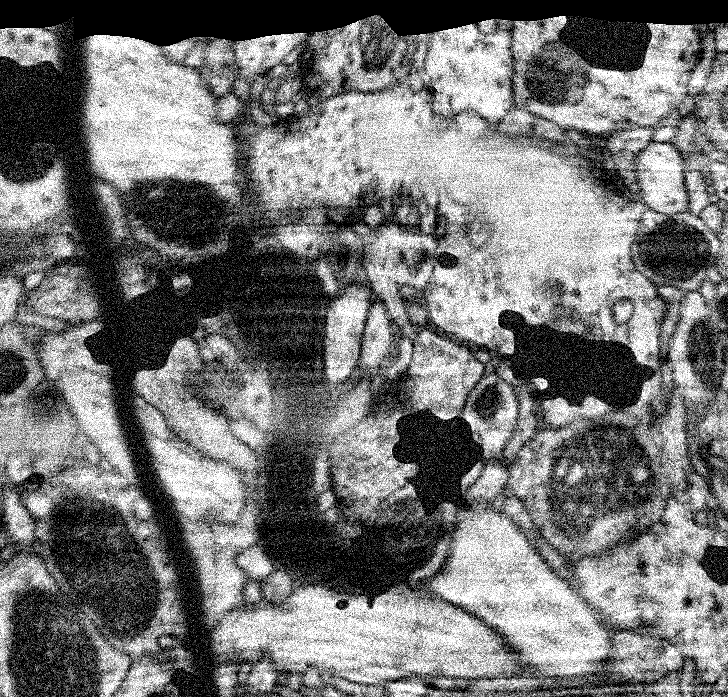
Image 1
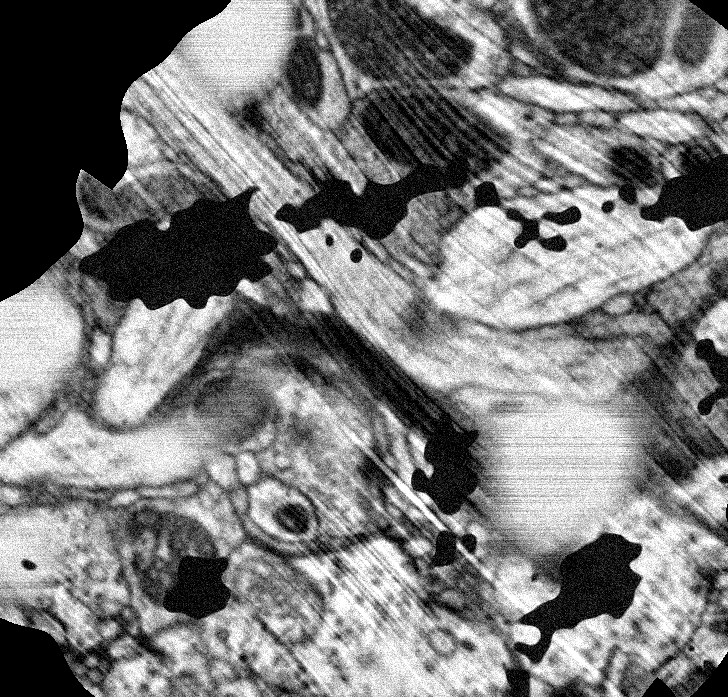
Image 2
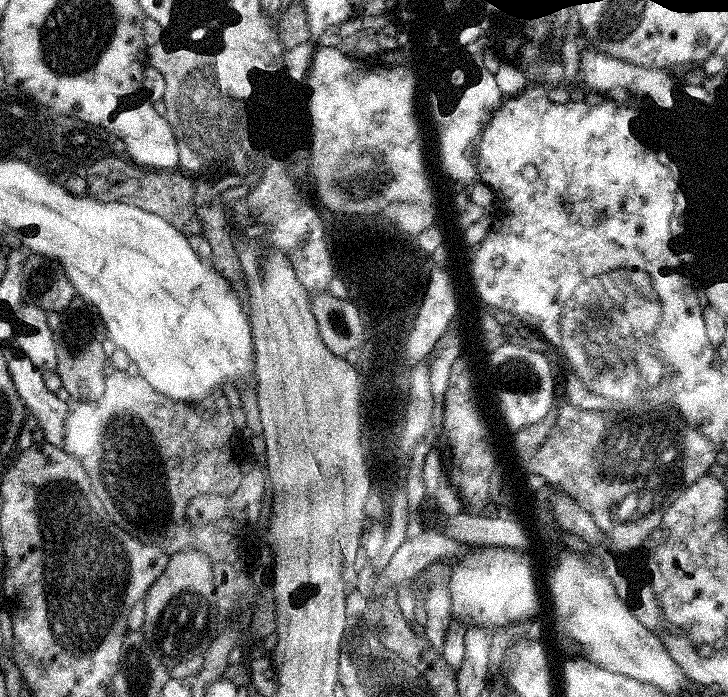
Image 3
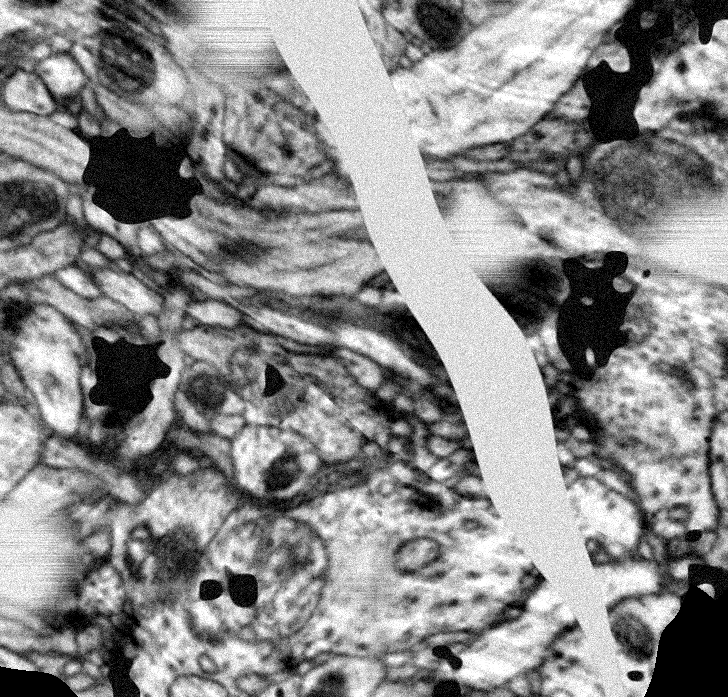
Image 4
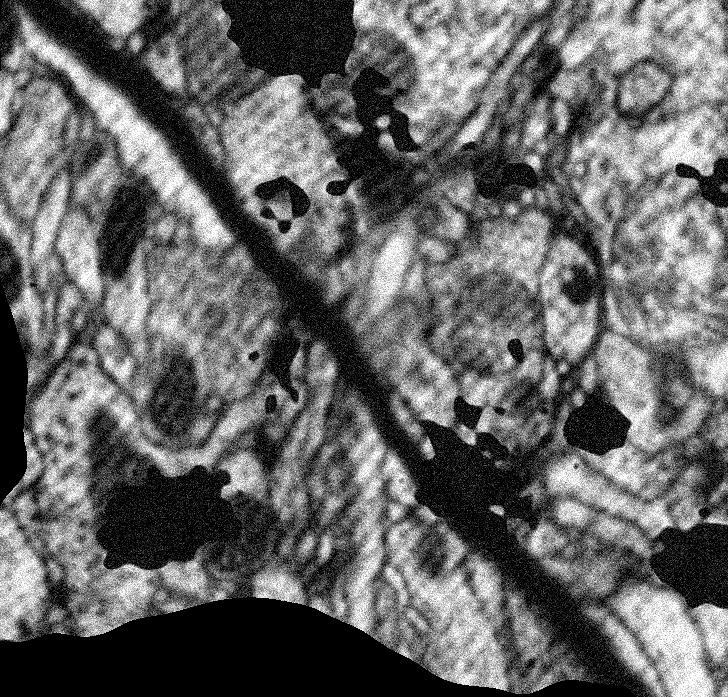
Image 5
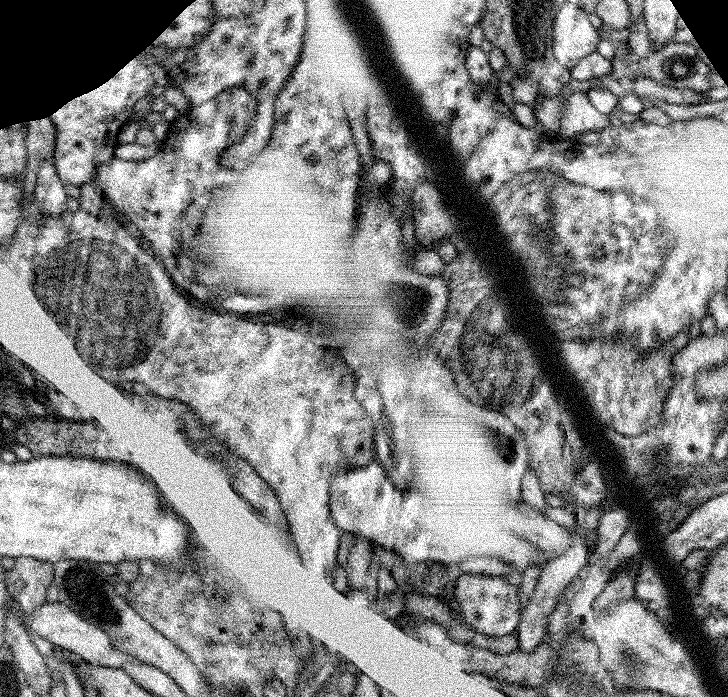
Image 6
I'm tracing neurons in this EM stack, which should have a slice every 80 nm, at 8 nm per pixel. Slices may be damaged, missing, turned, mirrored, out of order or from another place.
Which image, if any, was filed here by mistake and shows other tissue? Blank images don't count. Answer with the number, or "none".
none

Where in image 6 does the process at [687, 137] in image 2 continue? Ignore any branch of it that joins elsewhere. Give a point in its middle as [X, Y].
[62, 628]

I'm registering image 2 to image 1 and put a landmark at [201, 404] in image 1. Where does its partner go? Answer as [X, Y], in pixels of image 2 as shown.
[503, 371]

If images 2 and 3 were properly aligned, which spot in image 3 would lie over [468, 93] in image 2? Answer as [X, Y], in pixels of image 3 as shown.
[76, 462]

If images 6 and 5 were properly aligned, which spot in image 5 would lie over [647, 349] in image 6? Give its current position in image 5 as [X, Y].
[680, 396]

